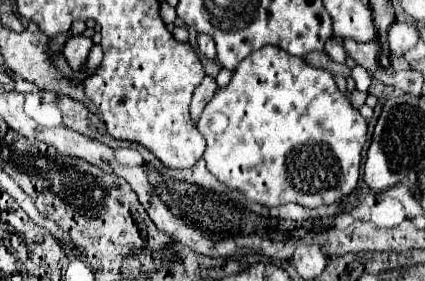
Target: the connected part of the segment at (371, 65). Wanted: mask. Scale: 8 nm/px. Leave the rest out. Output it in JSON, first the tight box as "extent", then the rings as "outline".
{"extent":[344,38,378,72],"outline":[[[350,38],[344,40],[344,50],[348,56],[354,58],[354,62],[358,66],[362,66],[366,72],[374,72],[378,68],[378,42],[368,42],[368,44],[360,44],[360,42],[354,42]]]}

